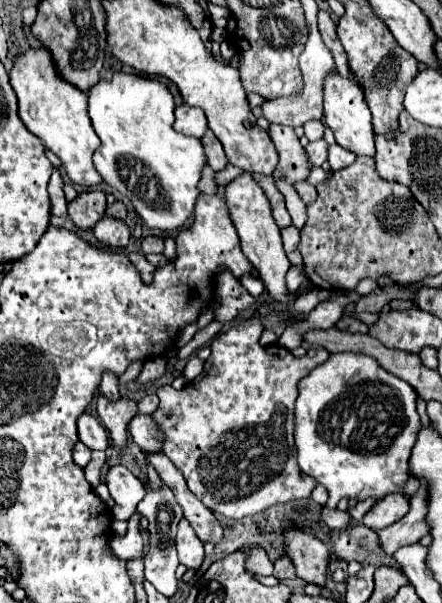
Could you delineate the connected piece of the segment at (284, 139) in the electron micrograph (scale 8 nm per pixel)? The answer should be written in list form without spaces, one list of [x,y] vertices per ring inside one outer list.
[[[269,125],[269,137],[279,155],[279,163],[277,169],[273,171],[273,179],[275,181],[285,179],[291,185],[303,181],[309,175],[311,165],[307,163],[305,149],[301,147],[293,129],[285,125]]]

